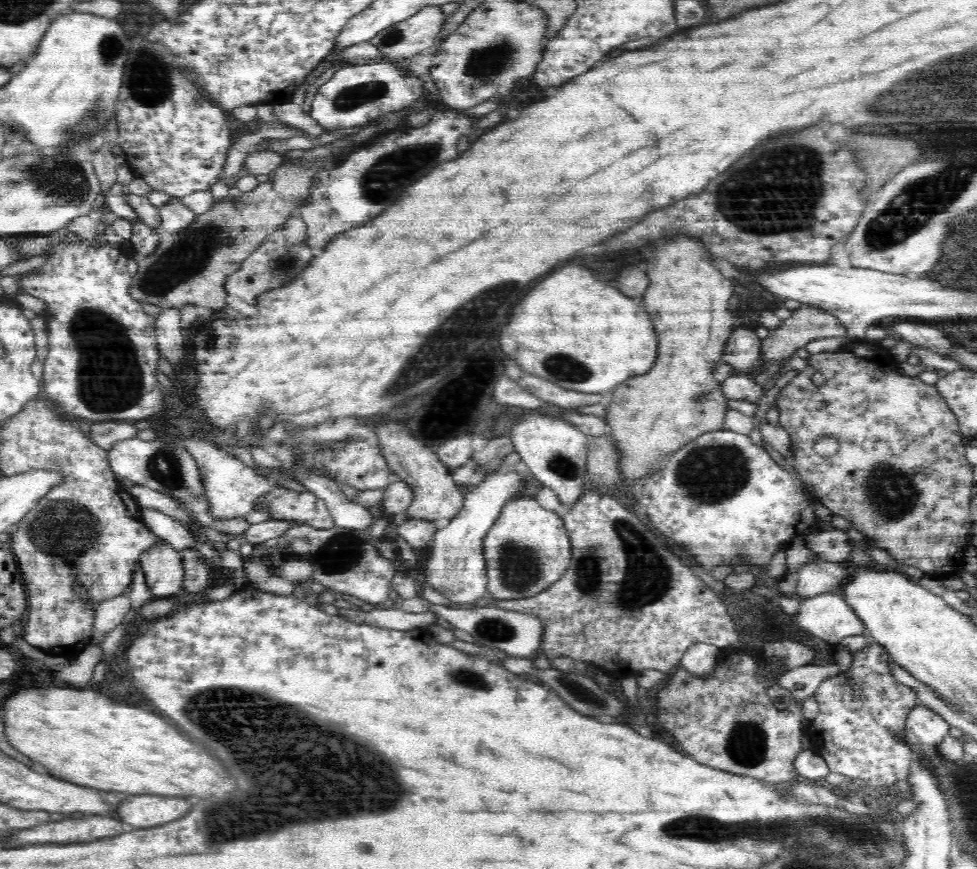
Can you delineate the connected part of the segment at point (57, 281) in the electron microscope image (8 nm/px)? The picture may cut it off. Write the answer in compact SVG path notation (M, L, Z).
M101 237L95 242L80 241L79 243L72 243L69 239L64 242L54 242L49 250L44 252L48 255L48 262L44 264L40 269L36 269L37 272L24 273L25 276L20 280L20 289L23 292L30 294L44 300L47 304L46 310L42 312L42 317L45 319L46 330L48 331L49 345L48 354L43 362L44 370L43 376L40 380L42 382L42 390L46 390L46 396L50 400L54 400L60 408L62 414L66 414L68 418L72 420L88 420L89 423L106 422L106 420L120 420L131 421L142 420L142 418L148 418L152 414L156 414L158 410L162 410L166 404L164 404L164 397L166 394L162 394L160 386L158 386L158 380L156 380L156 374L158 374L158 362L160 362L160 353L158 352L158 343L156 336L155 318L148 315L140 302L133 300L128 293L128 286L132 281L130 274L128 273L128 257L126 257L119 248L114 248L108 242L105 242Z

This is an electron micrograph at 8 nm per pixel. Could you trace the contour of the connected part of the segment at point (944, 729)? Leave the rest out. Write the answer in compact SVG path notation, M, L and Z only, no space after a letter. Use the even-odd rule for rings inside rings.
M922 702L912 706L907 716L906 727L909 728L926 746L936 748L949 734L950 725L942 716L933 712Z

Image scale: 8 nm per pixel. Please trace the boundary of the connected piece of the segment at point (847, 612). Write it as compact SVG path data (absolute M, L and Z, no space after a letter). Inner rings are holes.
M840 592L822 593L797 601L799 612L793 615L796 625L830 644L844 638L865 634L865 625Z

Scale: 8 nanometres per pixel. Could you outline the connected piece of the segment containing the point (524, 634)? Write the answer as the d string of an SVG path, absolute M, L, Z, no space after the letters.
M433 603L430 605L430 611L448 621L456 629L472 634L474 644L478 647L500 650L502 657L533 658L540 653L545 624L534 614L508 612L489 606L446 606Z

